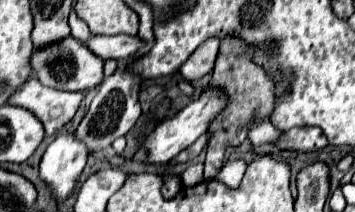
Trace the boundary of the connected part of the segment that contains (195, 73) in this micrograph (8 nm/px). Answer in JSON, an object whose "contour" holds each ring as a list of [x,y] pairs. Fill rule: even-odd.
{"contour":[[[207,40],[203,42],[191,56],[189,60],[179,68],[181,76],[189,82],[193,80],[199,80],[203,78],[205,74],[209,74],[213,70],[213,64],[215,64],[215,58],[217,58],[217,52],[219,52],[219,40]]]}

